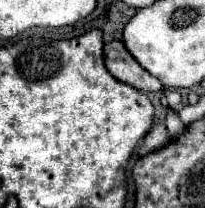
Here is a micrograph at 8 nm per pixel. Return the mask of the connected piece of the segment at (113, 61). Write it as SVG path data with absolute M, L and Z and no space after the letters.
M110 41L104 45L104 61L108 71L120 79L122 83L128 83L140 91L160 91L162 85L156 77L152 77L148 71L144 71L134 57L124 49L122 41Z

